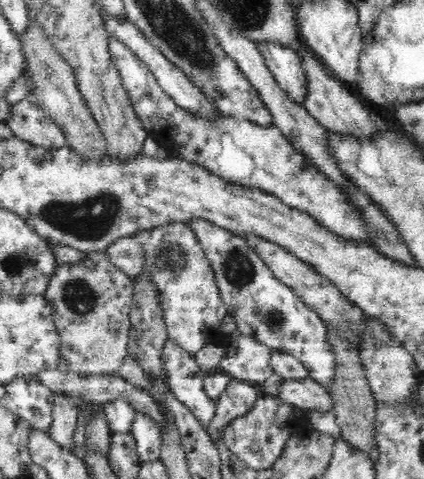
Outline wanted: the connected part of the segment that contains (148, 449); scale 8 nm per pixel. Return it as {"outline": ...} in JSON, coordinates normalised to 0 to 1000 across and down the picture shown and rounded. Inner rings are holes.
{"outline":[[[323,860],[309,891],[321,919],[321,942],[335,965],[375,960],[382,937],[382,902],[351,868]]]}

